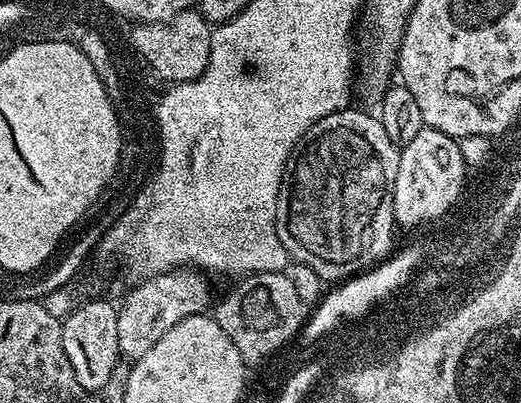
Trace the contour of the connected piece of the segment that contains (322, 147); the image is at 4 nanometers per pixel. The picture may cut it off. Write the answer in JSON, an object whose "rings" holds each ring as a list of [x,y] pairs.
{"rings":[[[338,110],[307,129],[289,156],[275,209],[277,236],[281,236],[281,244],[285,244],[288,255],[298,265],[313,268],[323,278],[329,260],[335,262],[337,254],[347,254],[347,244],[359,244],[367,202],[371,210],[377,206],[383,192],[383,174],[397,174],[399,151],[400,147],[391,143],[378,117],[363,110]]]}

